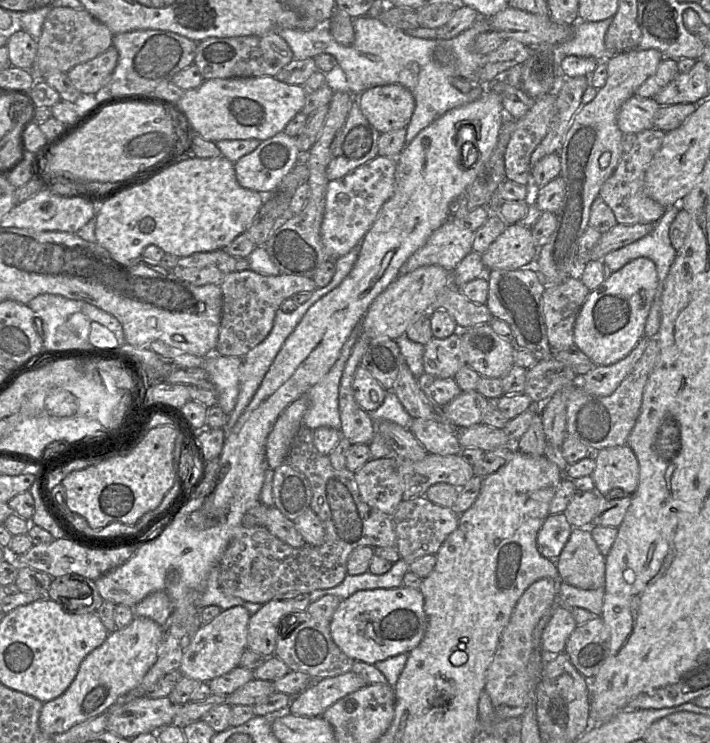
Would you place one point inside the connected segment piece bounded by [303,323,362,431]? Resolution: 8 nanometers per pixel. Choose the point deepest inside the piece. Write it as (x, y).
(323, 398)

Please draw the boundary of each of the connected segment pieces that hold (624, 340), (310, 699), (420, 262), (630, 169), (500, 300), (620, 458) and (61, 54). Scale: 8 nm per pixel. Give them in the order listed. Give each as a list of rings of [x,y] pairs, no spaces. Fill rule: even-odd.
[[[638,257],[612,272],[582,304],[574,324],[574,344],[595,366],[608,366],[626,357],[644,336],[657,286],[656,265],[646,257]]]
[[[352,670],[334,677],[316,679],[316,681],[311,681],[311,685],[309,685],[300,694],[292,697],[288,711],[291,714],[300,717],[319,717],[322,716],[323,713],[338,700],[359,690],[360,688],[365,687],[366,685],[367,682]]]
[[[452,220],[435,230],[425,245],[413,253],[401,266],[399,275],[417,268],[439,265],[449,272],[472,251],[475,232],[458,227]]]
[[[656,128],[637,133],[622,134],[622,155],[612,175],[604,182],[599,196],[612,210],[619,224],[656,223],[666,208],[646,195],[644,181],[646,170],[653,157],[660,149],[665,137],[664,131]]]
[[[535,268],[491,270],[487,271],[487,279],[489,292],[486,305],[493,318],[509,325],[515,337],[516,348],[530,351],[538,361],[551,358],[552,348],[547,338],[542,303],[545,285]]]
[[[627,445],[613,446],[592,453],[596,467],[591,474],[594,491],[600,496],[612,489],[621,489],[632,496],[638,487],[639,464],[633,450]]]
[[[55,7],[47,15],[40,38],[37,41],[37,53],[31,72],[36,80],[55,72],[68,72],[73,67],[89,61],[112,46],[114,34],[110,29],[86,10],[68,7]]]

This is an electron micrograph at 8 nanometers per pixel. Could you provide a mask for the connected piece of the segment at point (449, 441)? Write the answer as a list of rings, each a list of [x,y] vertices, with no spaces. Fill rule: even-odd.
[[[412,418],[408,428],[428,453],[437,455],[459,454],[462,447],[456,429],[432,420]]]

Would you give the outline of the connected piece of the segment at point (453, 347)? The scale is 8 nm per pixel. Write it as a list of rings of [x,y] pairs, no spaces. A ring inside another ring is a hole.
[[[459,331],[444,339],[434,336],[424,345],[424,372],[437,378],[453,378],[466,365]]]

